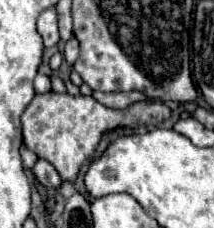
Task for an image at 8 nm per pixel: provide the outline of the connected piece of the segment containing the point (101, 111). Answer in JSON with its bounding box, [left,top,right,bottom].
[21,93,169,181]

